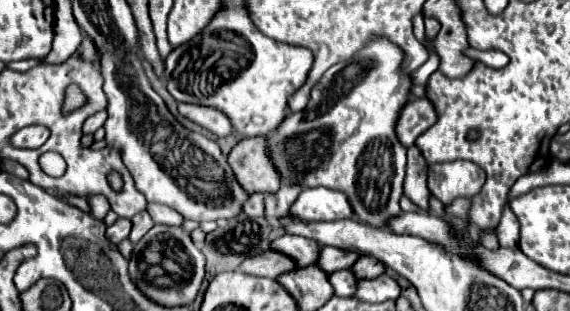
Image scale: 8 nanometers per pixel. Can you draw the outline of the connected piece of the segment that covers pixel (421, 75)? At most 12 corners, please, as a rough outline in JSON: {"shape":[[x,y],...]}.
{"shape":[[430,50],[430,58],[414,70],[412,84],[424,86],[438,68],[438,54]]}

